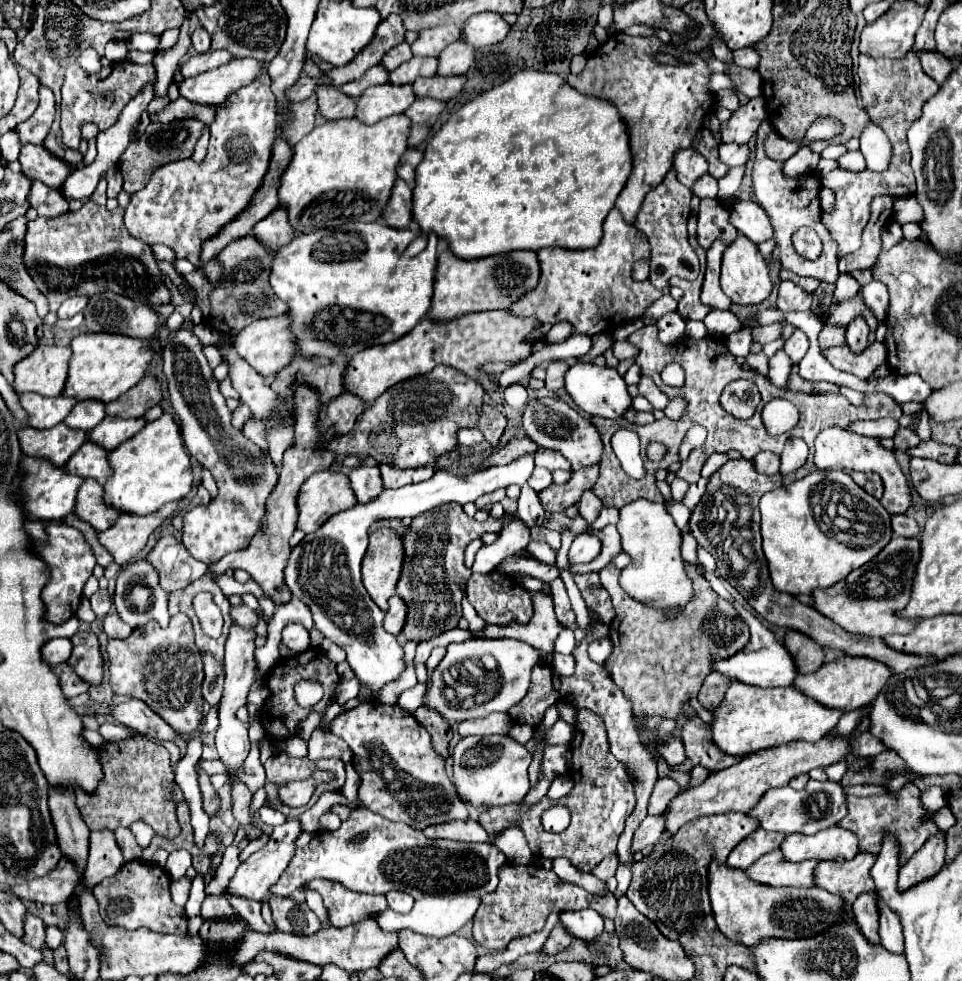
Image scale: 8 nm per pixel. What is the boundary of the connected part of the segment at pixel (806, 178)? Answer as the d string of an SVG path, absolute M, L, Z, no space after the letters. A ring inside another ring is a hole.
M768 118L760 124L758 134L756 134L756 164L754 164L754 172L752 172L752 180L754 180L754 198L756 202L768 212L772 225L774 226L774 240L776 247L773 251L773 258L780 262L782 268L798 274L798 276L812 276L818 278L820 282L830 282L834 284L838 280L838 266L836 266L836 252L838 246L836 242L830 238L828 230L824 230L824 224L820 222L822 216L822 208L820 208L820 174L818 172L808 172L802 174L798 178L790 178L784 174L784 162L774 162L772 158L768 158L766 150L764 150L764 138L766 134L772 132L772 124L768 122ZM802 228L816 228L816 234L822 240L822 254L810 262L804 260L802 256L796 254L794 246L792 246L792 234Z

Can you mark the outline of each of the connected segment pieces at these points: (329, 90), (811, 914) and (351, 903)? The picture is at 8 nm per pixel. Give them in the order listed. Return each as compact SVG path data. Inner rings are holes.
M306 58L304 62L304 74L318 80L316 96L318 96L318 112L326 120L338 120L338 118L352 118L356 112L356 98L344 96L344 92L336 86L328 86L328 76L314 64L314 60Z
M712 858L708 866L708 894L714 912L714 920L720 932L728 938L740 940L746 946L760 942L760 938L776 936L776 938L806 938L812 934L820 934L834 926L844 908L844 900L820 888L780 888L760 886L752 882L748 874L740 868L730 868L726 864L718 864Z
M312 880L308 886L322 894L324 906L330 914L330 924L338 928L388 910L386 896L382 894L380 896L356 894L356 892L344 890L340 882L324 882L324 880Z

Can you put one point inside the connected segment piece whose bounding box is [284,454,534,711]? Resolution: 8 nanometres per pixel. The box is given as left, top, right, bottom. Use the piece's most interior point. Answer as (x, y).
(323, 570)

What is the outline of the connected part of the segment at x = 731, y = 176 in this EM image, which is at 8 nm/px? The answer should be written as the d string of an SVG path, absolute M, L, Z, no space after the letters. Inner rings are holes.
M736 166L736 168L730 168L730 172L724 178L720 178L720 194L718 194L720 198L730 198L736 194L736 190L742 184L744 170L746 166Z

